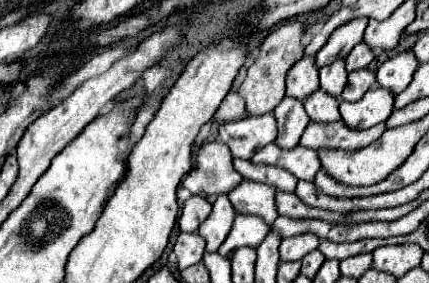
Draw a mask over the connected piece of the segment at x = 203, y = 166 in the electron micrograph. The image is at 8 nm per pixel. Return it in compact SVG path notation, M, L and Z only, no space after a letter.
M215 140L203 144L195 154L195 166L185 178L183 186L191 194L215 200L219 194L229 194L243 178L233 170L229 148Z

